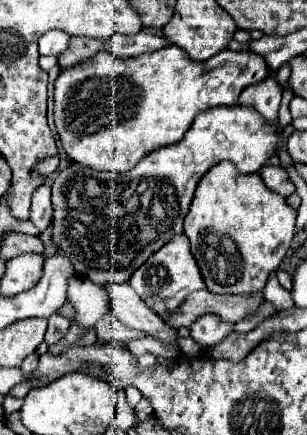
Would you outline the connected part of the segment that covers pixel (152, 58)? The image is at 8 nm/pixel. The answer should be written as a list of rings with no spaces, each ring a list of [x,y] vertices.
[[[167,45],[159,51],[117,59],[109,51],[99,51],[93,59],[79,63],[77,67],[63,69],[55,81],[55,127],[67,155],[99,171],[123,173],[133,169],[149,151],[165,145],[173,145],[183,139],[197,113],[211,107],[231,107],[237,103],[239,93],[255,83],[271,77],[273,71],[265,59],[253,51],[225,49],[207,61],[193,61],[177,45]]]

